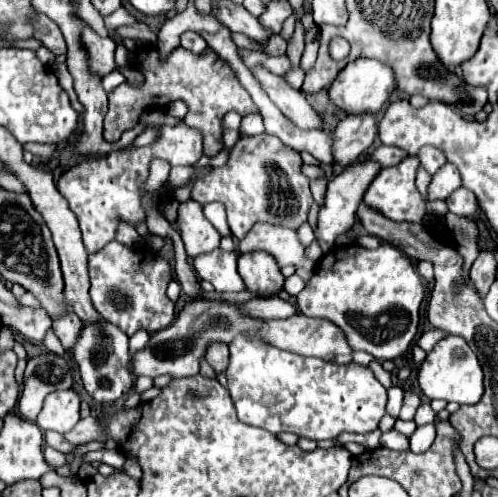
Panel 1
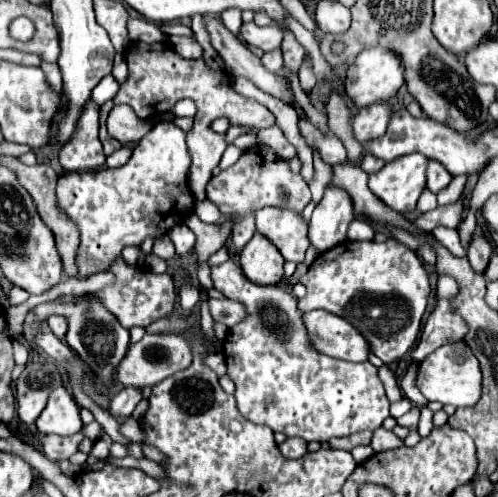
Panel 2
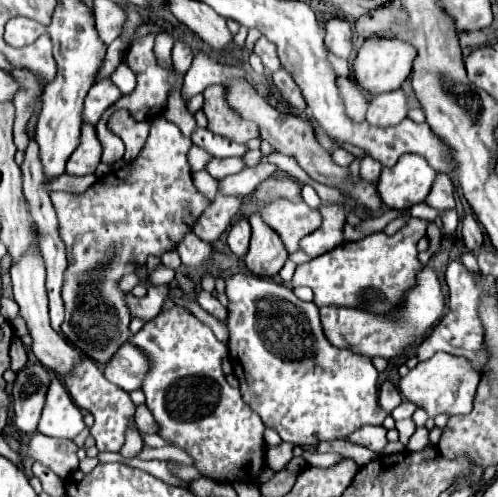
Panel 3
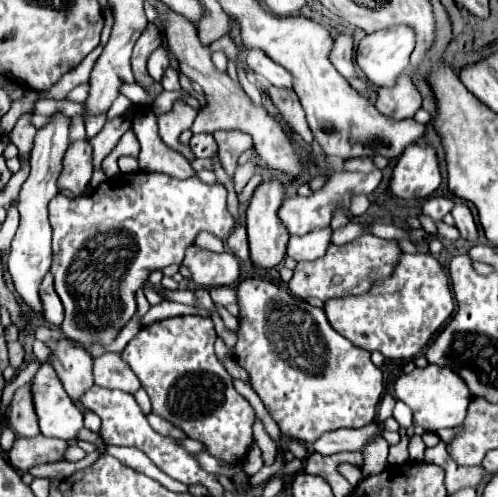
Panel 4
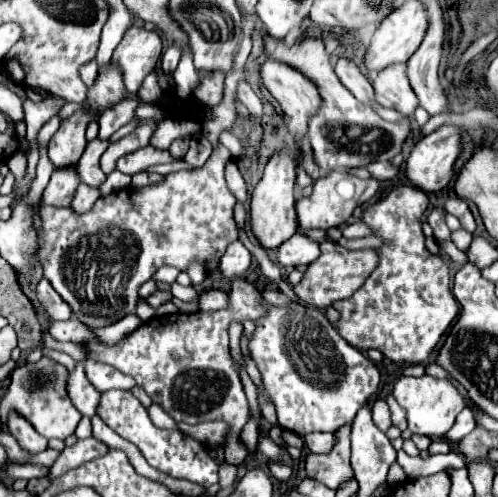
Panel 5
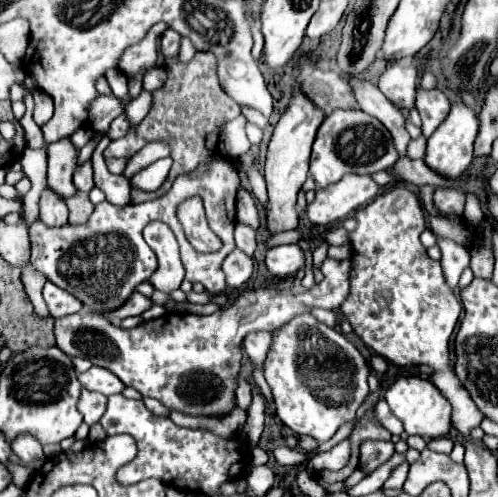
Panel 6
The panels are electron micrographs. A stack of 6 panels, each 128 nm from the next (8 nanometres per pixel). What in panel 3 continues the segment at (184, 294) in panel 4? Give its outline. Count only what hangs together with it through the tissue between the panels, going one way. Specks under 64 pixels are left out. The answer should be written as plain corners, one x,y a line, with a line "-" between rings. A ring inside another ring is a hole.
204,290
196,292
194,300
196,300
206,312
210,312
212,316
216,316
218,320
224,320
224,318
228,316
228,310
226,310
226,308
212,296
212,294
208,294
208,292
204,292

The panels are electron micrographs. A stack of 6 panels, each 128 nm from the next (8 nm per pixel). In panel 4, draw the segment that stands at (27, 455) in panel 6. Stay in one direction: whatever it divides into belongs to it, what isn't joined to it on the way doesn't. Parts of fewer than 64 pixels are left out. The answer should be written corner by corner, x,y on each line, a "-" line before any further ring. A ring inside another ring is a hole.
28,386
16,390
8,408
8,424
18,436
34,438
40,434
36,414
32,412
32,394
28,392

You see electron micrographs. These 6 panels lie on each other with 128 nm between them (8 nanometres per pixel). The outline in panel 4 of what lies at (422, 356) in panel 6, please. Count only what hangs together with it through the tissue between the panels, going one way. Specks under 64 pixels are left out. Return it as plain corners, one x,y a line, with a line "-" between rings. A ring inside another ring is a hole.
402,254
392,276
378,280
366,294
332,298
324,302
328,322
354,346
368,352
378,350
390,360
414,360
440,326
454,312
448,276
432,254

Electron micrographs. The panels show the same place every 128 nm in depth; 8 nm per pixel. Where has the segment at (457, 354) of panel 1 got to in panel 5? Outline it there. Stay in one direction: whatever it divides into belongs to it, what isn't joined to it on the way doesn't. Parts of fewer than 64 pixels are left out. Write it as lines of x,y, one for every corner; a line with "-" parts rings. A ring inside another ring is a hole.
424,374
422,378
414,376
402,376
392,390
392,396
396,402
406,410
406,420
408,420
408,430
412,434
424,434
428,438
442,438
446,432
452,428
456,416
464,408
464,400
458,394
458,390
440,378
432,378

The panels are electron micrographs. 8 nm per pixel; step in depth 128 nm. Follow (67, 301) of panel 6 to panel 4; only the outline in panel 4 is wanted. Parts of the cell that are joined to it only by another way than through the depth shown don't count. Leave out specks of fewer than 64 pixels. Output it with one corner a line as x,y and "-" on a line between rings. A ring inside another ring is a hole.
46,274
42,284
40,284
40,302
42,302
42,308
44,308
44,318
50,324
60,326
62,320
64,320
64,308
62,308
58,294
52,288
52,274

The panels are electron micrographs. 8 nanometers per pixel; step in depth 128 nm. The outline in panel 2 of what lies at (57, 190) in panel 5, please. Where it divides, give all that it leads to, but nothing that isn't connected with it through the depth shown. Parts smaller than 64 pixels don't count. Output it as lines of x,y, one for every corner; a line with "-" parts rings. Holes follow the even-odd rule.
90,100
84,116
80,116
80,130
76,130
76,136
60,150
60,164
66,172
98,170
104,166
106,156
98,140
98,110

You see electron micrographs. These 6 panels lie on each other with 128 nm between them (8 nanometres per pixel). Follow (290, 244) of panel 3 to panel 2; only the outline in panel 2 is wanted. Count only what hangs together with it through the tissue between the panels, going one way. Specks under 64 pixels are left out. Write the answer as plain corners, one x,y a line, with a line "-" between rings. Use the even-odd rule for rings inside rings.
262,208
254,214
256,230
262,232
276,244
284,260
302,262
308,250
308,222
302,212
294,212
288,208
-
192,214
188,220
186,220
186,226
196,234
198,242
196,242
196,256
198,256
198,262
200,264
206,264
208,258
218,252
224,242
227,240
232,232
234,220
229,219
224,224
204,224
196,214

